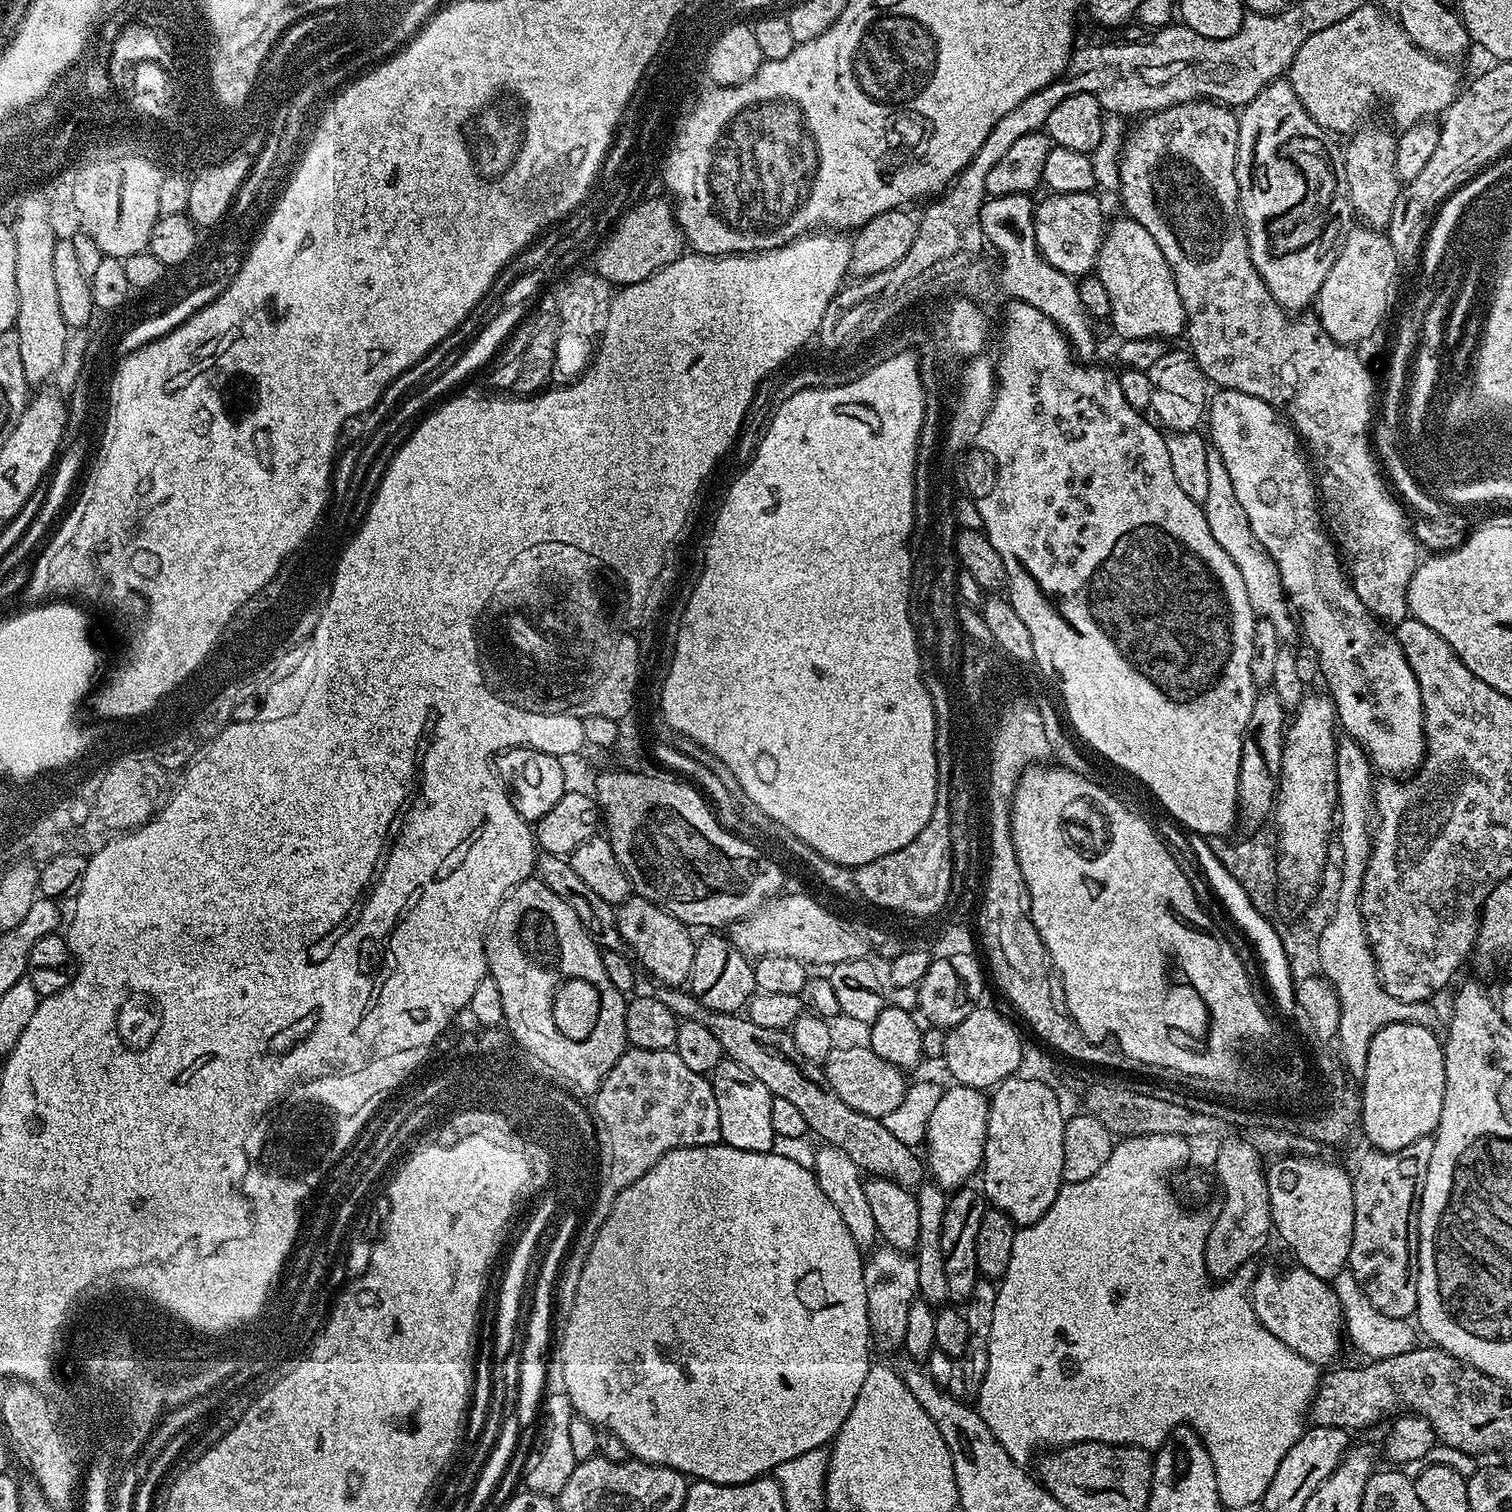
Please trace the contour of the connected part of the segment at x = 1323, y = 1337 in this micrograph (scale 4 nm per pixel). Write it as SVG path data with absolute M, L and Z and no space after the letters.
M1292 1266L1289 1272L1279 1272L1276 1268L1261 1267L1252 1280L1252 1305L1254 1314L1278 1342L1286 1342L1294 1354L1302 1354L1310 1362L1318 1366L1328 1366L1333 1363L1332 1359L1340 1352L1340 1340L1342 1344L1342 1329L1344 1317L1340 1314L1340 1303L1335 1287L1329 1281L1310 1274L1310 1270L1299 1266Z

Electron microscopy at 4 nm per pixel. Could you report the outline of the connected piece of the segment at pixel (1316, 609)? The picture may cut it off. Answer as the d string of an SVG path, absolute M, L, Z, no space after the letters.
M1221 388L1211 393L1207 401L1207 424L1211 447L1221 452L1238 502L1246 510L1254 538L1262 542L1277 563L1287 599L1296 608L1300 607L1304 615L1302 636L1304 632L1309 646L1320 655L1320 672L1328 683L1326 692L1336 707L1339 727L1343 731L1345 728L1348 731L1345 733L1362 745L1373 769L1380 771L1381 768L1385 777L1404 778L1415 773L1424 761L1426 749L1424 707L1414 670L1410 670L1410 662L1406 662L1406 654L1395 635L1368 612L1358 594L1354 594L1338 549L1322 523L1314 472L1295 428L1274 406L1262 402L1262 398L1254 398L1254 394L1242 394L1242 390L1233 388Z

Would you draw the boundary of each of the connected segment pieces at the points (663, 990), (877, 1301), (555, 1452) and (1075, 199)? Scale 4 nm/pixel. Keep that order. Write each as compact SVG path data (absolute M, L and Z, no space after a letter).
M680 986L661 987L658 995L681 1021L702 1022L702 1026L706 1026L706 1030L718 1038L721 1053L727 1059L738 1062L738 1066L750 1070L750 1074L759 1078L773 1096L787 1098L801 1112L802 1118L806 1118L806 1126L813 1137L821 1136L823 1143L840 1147L852 1162L871 1177L892 1180L909 1190L923 1183L926 1164L921 1157L919 1160L912 1153L915 1152L913 1145L898 1142L898 1138L886 1130L883 1119L858 1114L858 1110L846 1106L846 1102L834 1094L830 1082L826 1082L823 1067L799 1056L783 1035L766 1030L766 1026L758 1026L744 1014L711 1012L696 1001L691 991Z
M880 1246L872 1254L864 1262L868 1321L872 1336L885 1336L890 1343L899 1345L906 1334L910 1306L918 1299L918 1266L909 1253L899 1252L896 1248Z
M549 1391L545 1395L534 1425L529 1456L525 1460L522 1484L527 1491L556 1498L559 1497L562 1486L570 1482L570 1474L574 1474L578 1463L570 1447L570 1418L573 1414L574 1409L567 1392Z
M1092 192L1078 194L1045 195L1045 200L1035 205L1033 218L1034 238L1040 256L1050 264L1073 278L1087 276L1096 267L1100 244L1104 240L1106 219L1100 209L1100 200Z

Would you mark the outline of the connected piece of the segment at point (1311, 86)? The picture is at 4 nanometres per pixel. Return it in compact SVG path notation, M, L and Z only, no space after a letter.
M1369 2L1354 10L1354 14L1342 18L1342 22L1334 22L1334 26L1326 26L1326 30L1318 30L1318 34L1310 34L1310 38L1298 46L1286 79L1292 85L1294 94L1298 94L1302 106L1308 109L1310 118L1314 118L1314 122L1318 122L1318 126L1325 132L1351 133L1367 114L1368 107L1383 92L1388 95L1393 122L1397 124L1397 129L1403 130L1422 120L1439 117L1451 106L1460 91L1462 79L1452 69L1455 67L1449 61L1434 58L1414 46L1414 42L1410 42L1407 34L1400 29L1399 23L1391 15L1388 16L1384 16L1382 9L1375 8L1375 3Z

